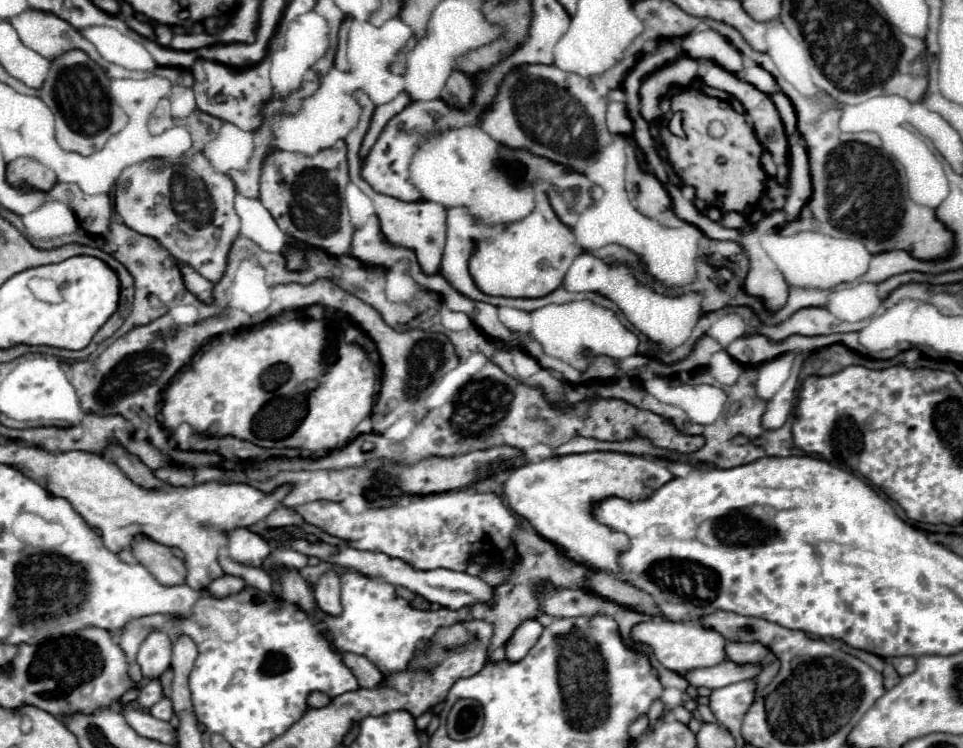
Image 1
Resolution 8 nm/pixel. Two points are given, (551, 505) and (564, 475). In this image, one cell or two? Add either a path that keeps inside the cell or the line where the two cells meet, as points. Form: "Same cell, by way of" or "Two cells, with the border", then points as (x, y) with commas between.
Same cell, by way of (547, 489)

